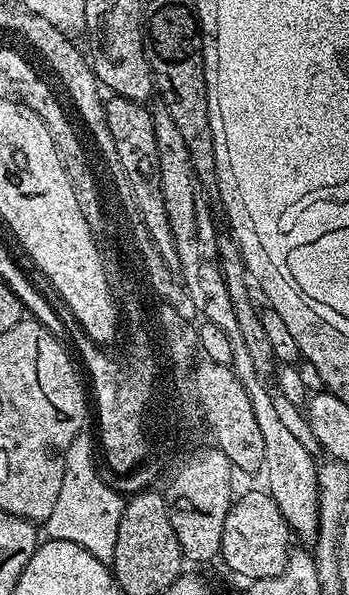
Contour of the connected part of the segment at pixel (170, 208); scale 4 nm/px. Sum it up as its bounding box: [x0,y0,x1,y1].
[151,105,319,545]

